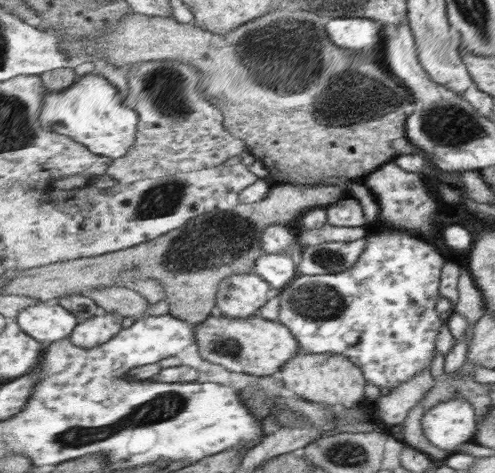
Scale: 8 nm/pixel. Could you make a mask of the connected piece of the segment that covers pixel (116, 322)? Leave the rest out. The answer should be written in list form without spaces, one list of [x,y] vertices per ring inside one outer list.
[[[102,311],[90,320],[80,323],[70,336],[71,342],[81,348],[97,348],[123,331],[123,318],[113,312]]]

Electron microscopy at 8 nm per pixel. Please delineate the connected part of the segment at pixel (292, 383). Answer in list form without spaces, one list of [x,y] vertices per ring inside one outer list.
[[[301,348],[299,355],[289,360],[282,368],[281,375],[281,382],[286,392],[313,403],[324,406],[347,405],[350,407],[363,398],[364,374],[353,361],[347,360],[347,356],[343,354],[333,354],[333,352],[311,354]]]

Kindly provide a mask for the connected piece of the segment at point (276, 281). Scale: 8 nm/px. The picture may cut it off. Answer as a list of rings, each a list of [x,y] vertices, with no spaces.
[[[289,252],[266,254],[256,261],[255,273],[260,275],[273,288],[283,290],[299,275],[298,263]]]

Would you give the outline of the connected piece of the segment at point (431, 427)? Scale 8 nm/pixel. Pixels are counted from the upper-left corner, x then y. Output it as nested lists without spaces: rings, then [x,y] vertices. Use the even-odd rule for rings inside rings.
[[[452,399],[440,404],[433,405],[420,418],[421,428],[423,428],[423,436],[429,440],[429,444],[433,444],[435,448],[443,450],[443,452],[453,452],[457,446],[469,442],[473,438],[475,432],[475,414],[471,410],[471,406],[462,399]]]

